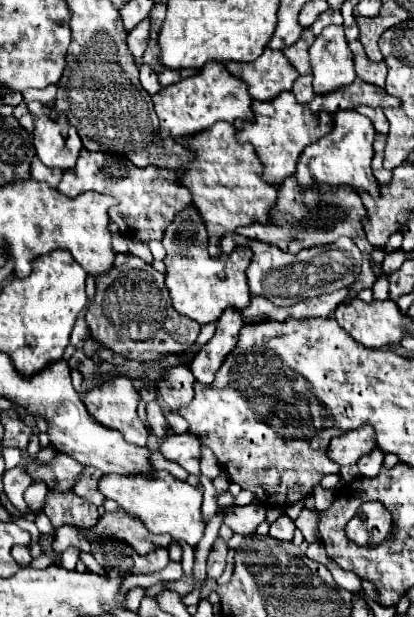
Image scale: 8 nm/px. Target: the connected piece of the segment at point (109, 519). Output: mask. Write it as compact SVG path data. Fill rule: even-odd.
M119 508L117 512L107 512L103 518L99 518L97 528L85 532L85 536L89 534L103 534L129 542L139 554L147 554L157 548L167 548L171 544L169 536L151 534L147 526L139 522L139 518L131 518L131 514L127 514L123 508Z

